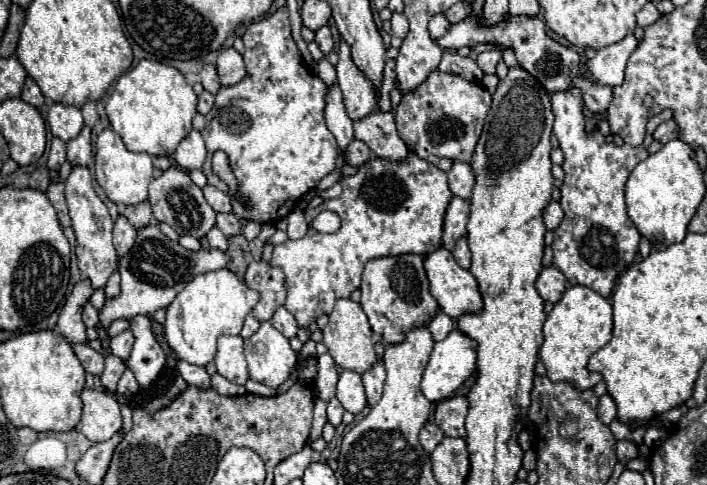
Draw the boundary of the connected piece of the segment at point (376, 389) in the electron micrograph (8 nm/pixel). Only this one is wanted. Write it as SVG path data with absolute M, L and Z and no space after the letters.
M376 362L372 370L368 370L366 374L362 374L364 380L364 390L366 390L366 398L368 398L368 406L376 406L376 402L382 396L382 386L386 380L386 372L384 372L384 364Z

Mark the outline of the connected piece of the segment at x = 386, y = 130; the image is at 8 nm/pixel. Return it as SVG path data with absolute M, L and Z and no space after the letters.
M372 112L370 116L358 120L354 124L354 136L368 144L368 148L388 160L404 160L408 154L408 146L396 132L394 112Z

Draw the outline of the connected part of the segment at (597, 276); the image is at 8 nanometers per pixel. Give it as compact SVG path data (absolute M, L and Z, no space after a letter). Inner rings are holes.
M568 88L564 92L552 94L552 110L556 116L554 122L554 134L560 142L560 148L564 152L564 186L560 188L562 200L560 206L564 210L564 220L562 224L554 230L554 266L566 276L570 286L582 284L598 292L600 296L608 298L618 276L632 264L632 258L638 254L638 242L640 242L640 232L634 228L632 220L626 214L626 202L624 202L624 186L634 170L634 166L648 158L648 150L643 146L616 146L608 144L606 138L598 130L590 133L584 132L583 110L584 102L582 99L582 90L580 88Z

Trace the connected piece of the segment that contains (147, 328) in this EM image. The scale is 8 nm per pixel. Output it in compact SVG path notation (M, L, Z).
M136 316L130 320L130 330L134 332L134 348L128 358L128 368L134 372L138 384L142 388L150 386L150 382L160 374L166 364L166 352L156 342L152 332L152 320L148 316Z

